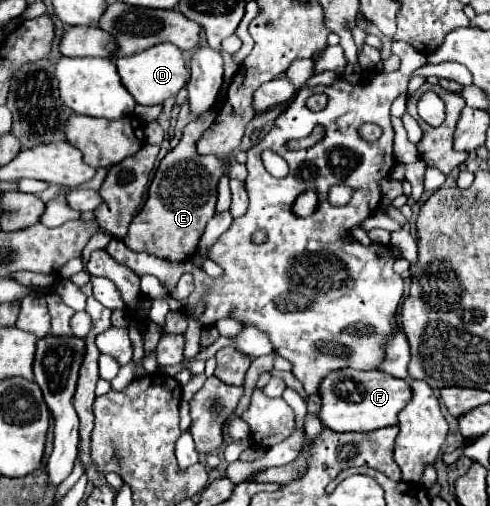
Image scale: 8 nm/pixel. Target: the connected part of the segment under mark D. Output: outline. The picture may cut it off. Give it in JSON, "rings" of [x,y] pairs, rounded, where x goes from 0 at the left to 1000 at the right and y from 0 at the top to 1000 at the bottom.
{"rings":[[[351,85],[314,89],[269,113],[241,113],[237,132],[241,132],[241,148],[249,152],[253,172],[273,188],[278,204],[286,204],[286,208],[335,204],[343,192],[355,192],[380,168],[380,160],[388,152],[388,140],[376,125],[371,97],[363,97]]]}

